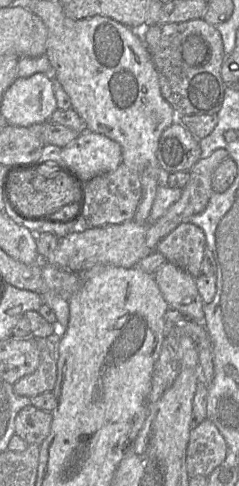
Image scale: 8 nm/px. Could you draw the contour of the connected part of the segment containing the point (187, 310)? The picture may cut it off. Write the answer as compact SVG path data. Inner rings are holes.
M170 262L162 264L153 276L169 308L205 327L205 304L198 292L196 278Z

